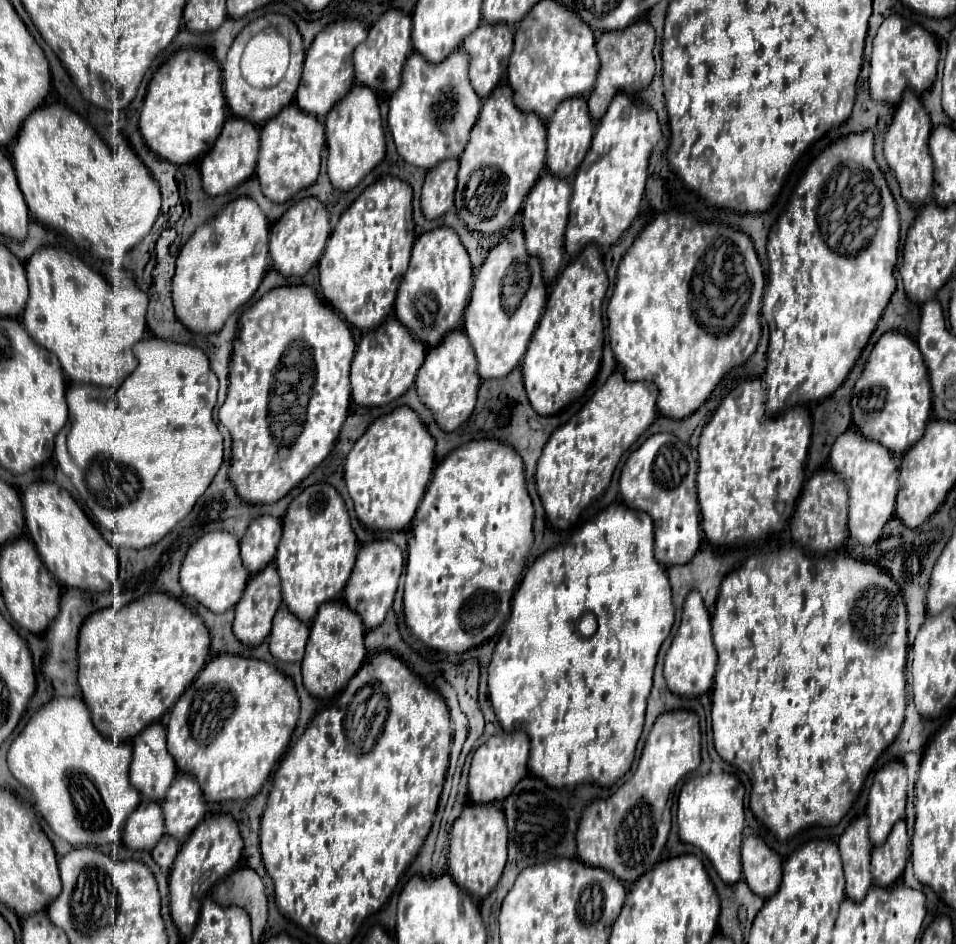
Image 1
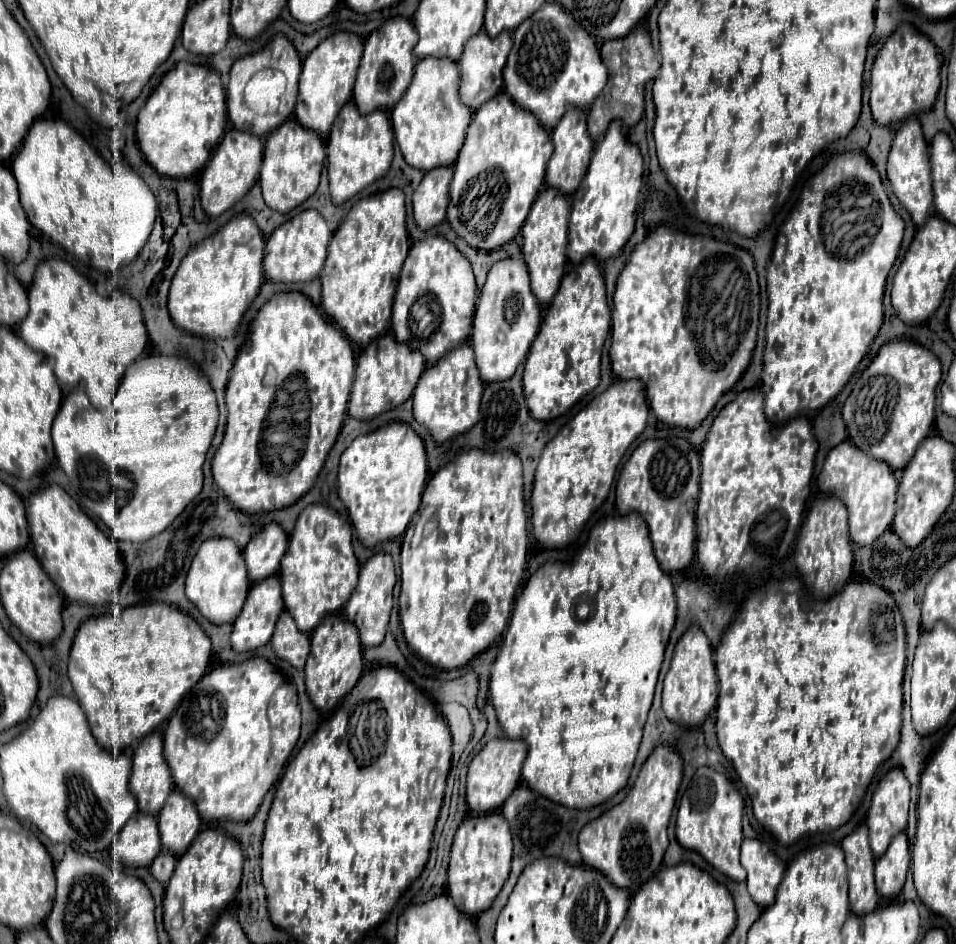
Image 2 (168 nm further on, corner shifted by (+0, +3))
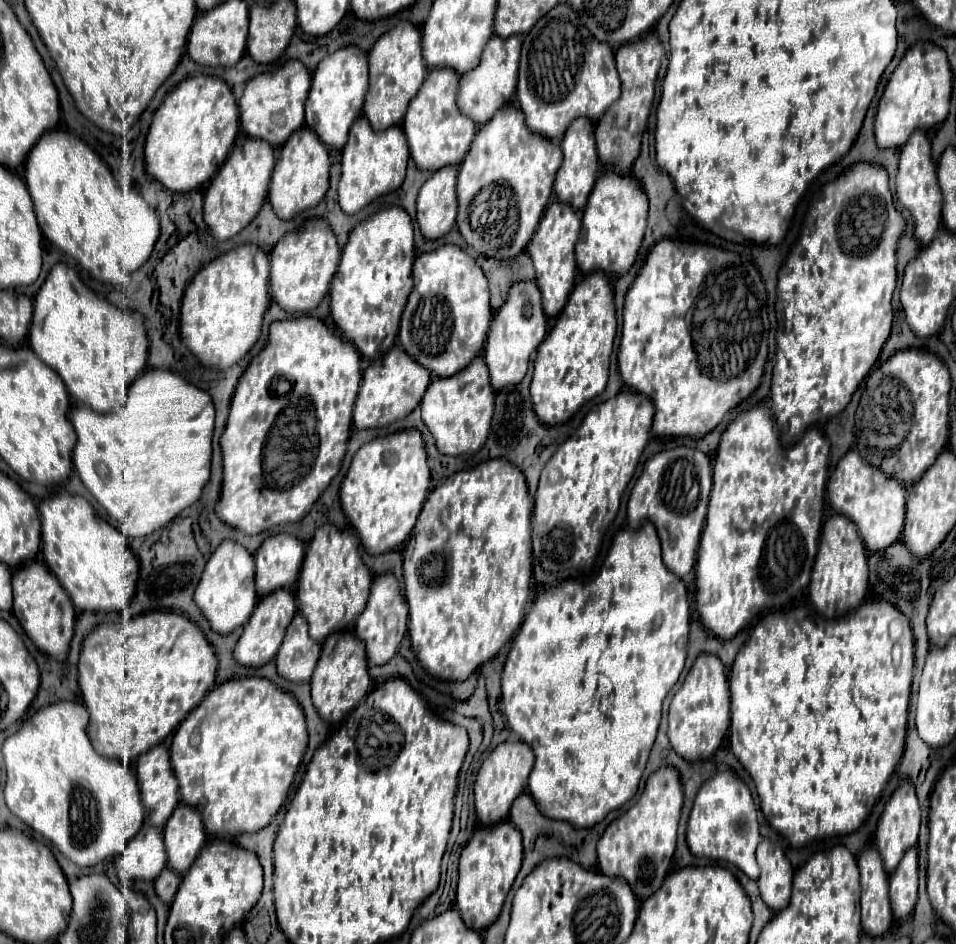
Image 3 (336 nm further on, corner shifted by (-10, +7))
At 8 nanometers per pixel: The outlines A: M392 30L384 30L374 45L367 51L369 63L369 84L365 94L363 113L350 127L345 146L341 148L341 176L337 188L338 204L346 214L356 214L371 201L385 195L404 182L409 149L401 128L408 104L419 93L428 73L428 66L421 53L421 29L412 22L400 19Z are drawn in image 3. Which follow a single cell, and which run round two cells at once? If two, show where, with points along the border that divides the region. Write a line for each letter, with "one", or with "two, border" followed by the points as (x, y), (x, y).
A: two, border (362, 114), (377, 131), (391, 125), (400, 125)

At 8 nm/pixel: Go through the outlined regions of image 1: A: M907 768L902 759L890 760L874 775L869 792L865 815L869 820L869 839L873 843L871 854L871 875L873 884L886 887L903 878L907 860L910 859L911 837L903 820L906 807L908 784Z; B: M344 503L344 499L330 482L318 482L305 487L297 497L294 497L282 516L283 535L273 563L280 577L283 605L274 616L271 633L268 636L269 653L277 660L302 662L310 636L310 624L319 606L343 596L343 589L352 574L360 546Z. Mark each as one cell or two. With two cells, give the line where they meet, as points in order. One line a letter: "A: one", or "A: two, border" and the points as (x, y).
A: two, border (902, 819), (889, 830), (887, 836), (880, 844), (873, 846)
B: two, border (283, 604), (299, 620), (305, 621), (309, 625)

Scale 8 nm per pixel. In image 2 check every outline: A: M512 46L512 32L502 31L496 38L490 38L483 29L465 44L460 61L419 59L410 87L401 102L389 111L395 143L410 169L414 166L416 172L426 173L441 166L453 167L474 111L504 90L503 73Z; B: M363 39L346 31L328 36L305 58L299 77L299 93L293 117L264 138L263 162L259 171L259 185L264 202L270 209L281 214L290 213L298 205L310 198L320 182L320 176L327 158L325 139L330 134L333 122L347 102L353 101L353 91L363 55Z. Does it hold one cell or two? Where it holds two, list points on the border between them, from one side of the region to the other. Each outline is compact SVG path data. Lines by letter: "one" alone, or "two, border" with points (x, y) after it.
A: two, border (457, 62), (458, 98), (473, 112)
B: two, border (293, 117), (302, 126), (315, 131), (324, 140)

